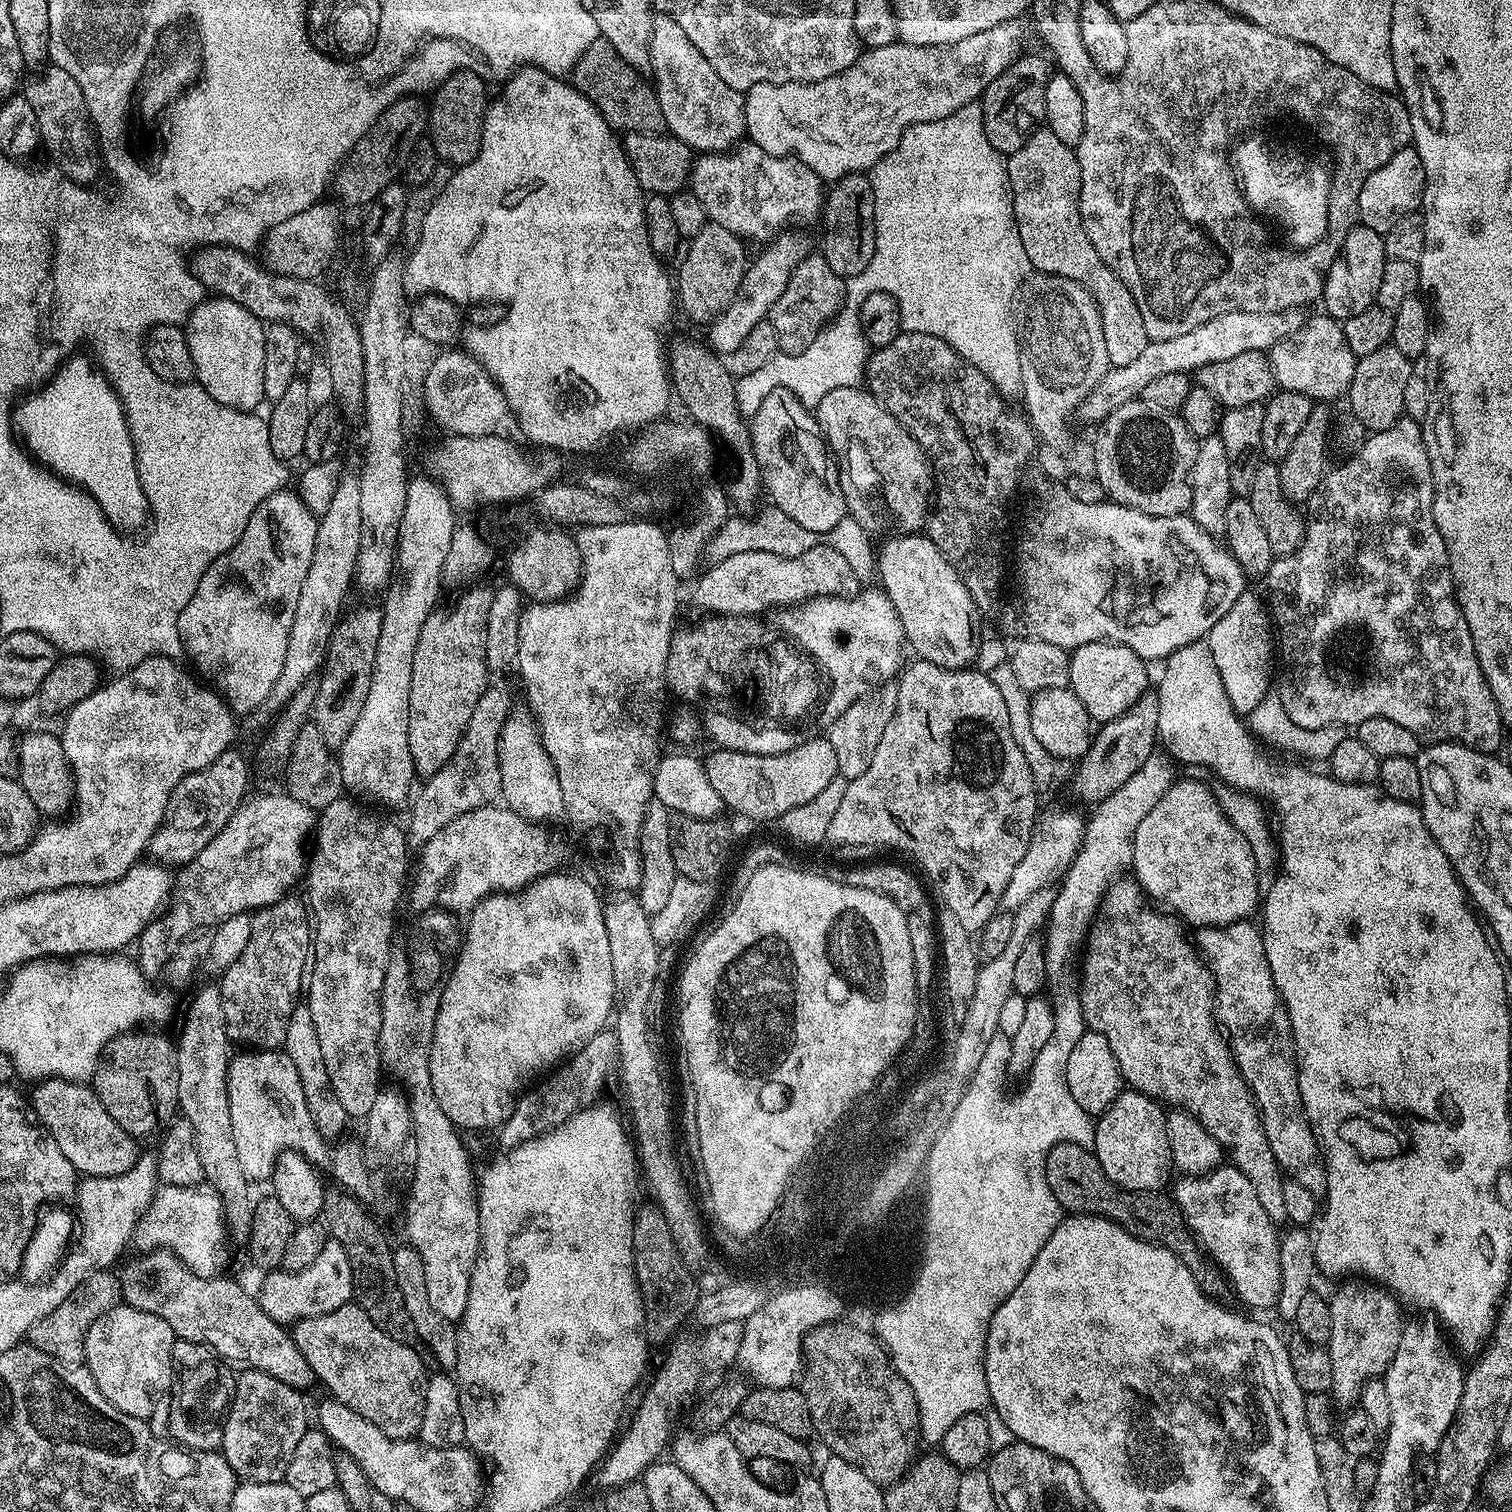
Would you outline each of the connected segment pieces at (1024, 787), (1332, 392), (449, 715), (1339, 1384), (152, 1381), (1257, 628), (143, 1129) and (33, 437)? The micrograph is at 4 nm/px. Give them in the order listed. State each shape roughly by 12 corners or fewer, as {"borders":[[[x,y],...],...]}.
{"borders":[[[919,658],[830,822],[976,934],[1036,825],[991,675]],[[1310,316],[1272,347],[1283,391],[1332,402],[1358,357],[1341,321]],[[491,587],[433,610],[414,652],[417,777],[454,758],[490,687]],[[1368,1278],[1328,1300],[1330,1392],[1355,1405],[1383,1377],[1406,1320]],[[121,1302],[84,1364],[106,1402],[151,1421],[172,1384],[170,1322]],[[1246,590],[1207,634],[1230,706],[1274,684],[1274,625]],[[123,1032],[90,1081],[137,1138],[180,1106],[175,1043]],[[69,355],[14,432],[117,532],[149,523],[128,418]]]}

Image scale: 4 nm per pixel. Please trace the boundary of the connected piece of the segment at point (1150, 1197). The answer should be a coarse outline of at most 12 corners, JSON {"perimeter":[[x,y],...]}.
{"perimeter":[[1056,1144],[1044,1163],[1065,1213],[1113,1220],[1184,1261],[1213,1298],[1225,1279],[1171,1199],[1127,1192],[1095,1151]]}

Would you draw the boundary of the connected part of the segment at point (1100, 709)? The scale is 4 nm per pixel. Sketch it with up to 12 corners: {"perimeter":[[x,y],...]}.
{"perimeter":[[1106,640],[1071,649],[1068,687],[1093,721],[1149,691],[1145,660]]}

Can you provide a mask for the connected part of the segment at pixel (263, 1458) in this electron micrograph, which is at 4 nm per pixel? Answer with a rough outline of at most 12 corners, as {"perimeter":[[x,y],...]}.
{"perimeter":[[244,1370],[220,1448],[278,1484],[310,1427],[301,1389]]}

